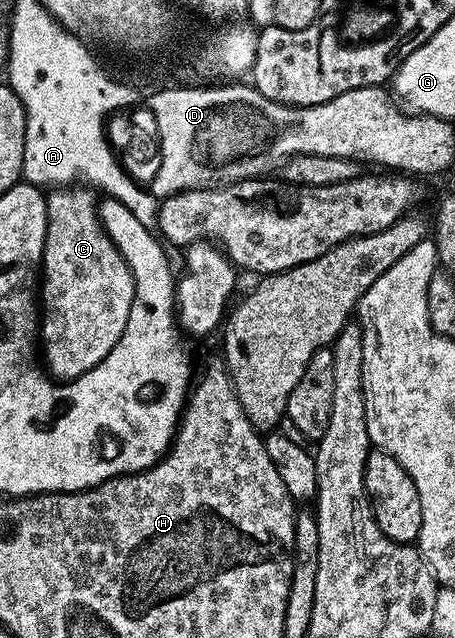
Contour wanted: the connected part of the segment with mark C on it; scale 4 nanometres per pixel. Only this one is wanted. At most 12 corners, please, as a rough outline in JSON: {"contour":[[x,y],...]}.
{"contour":[[90,187],[46,197],[40,353],[75,381],[116,347],[134,280]]}

